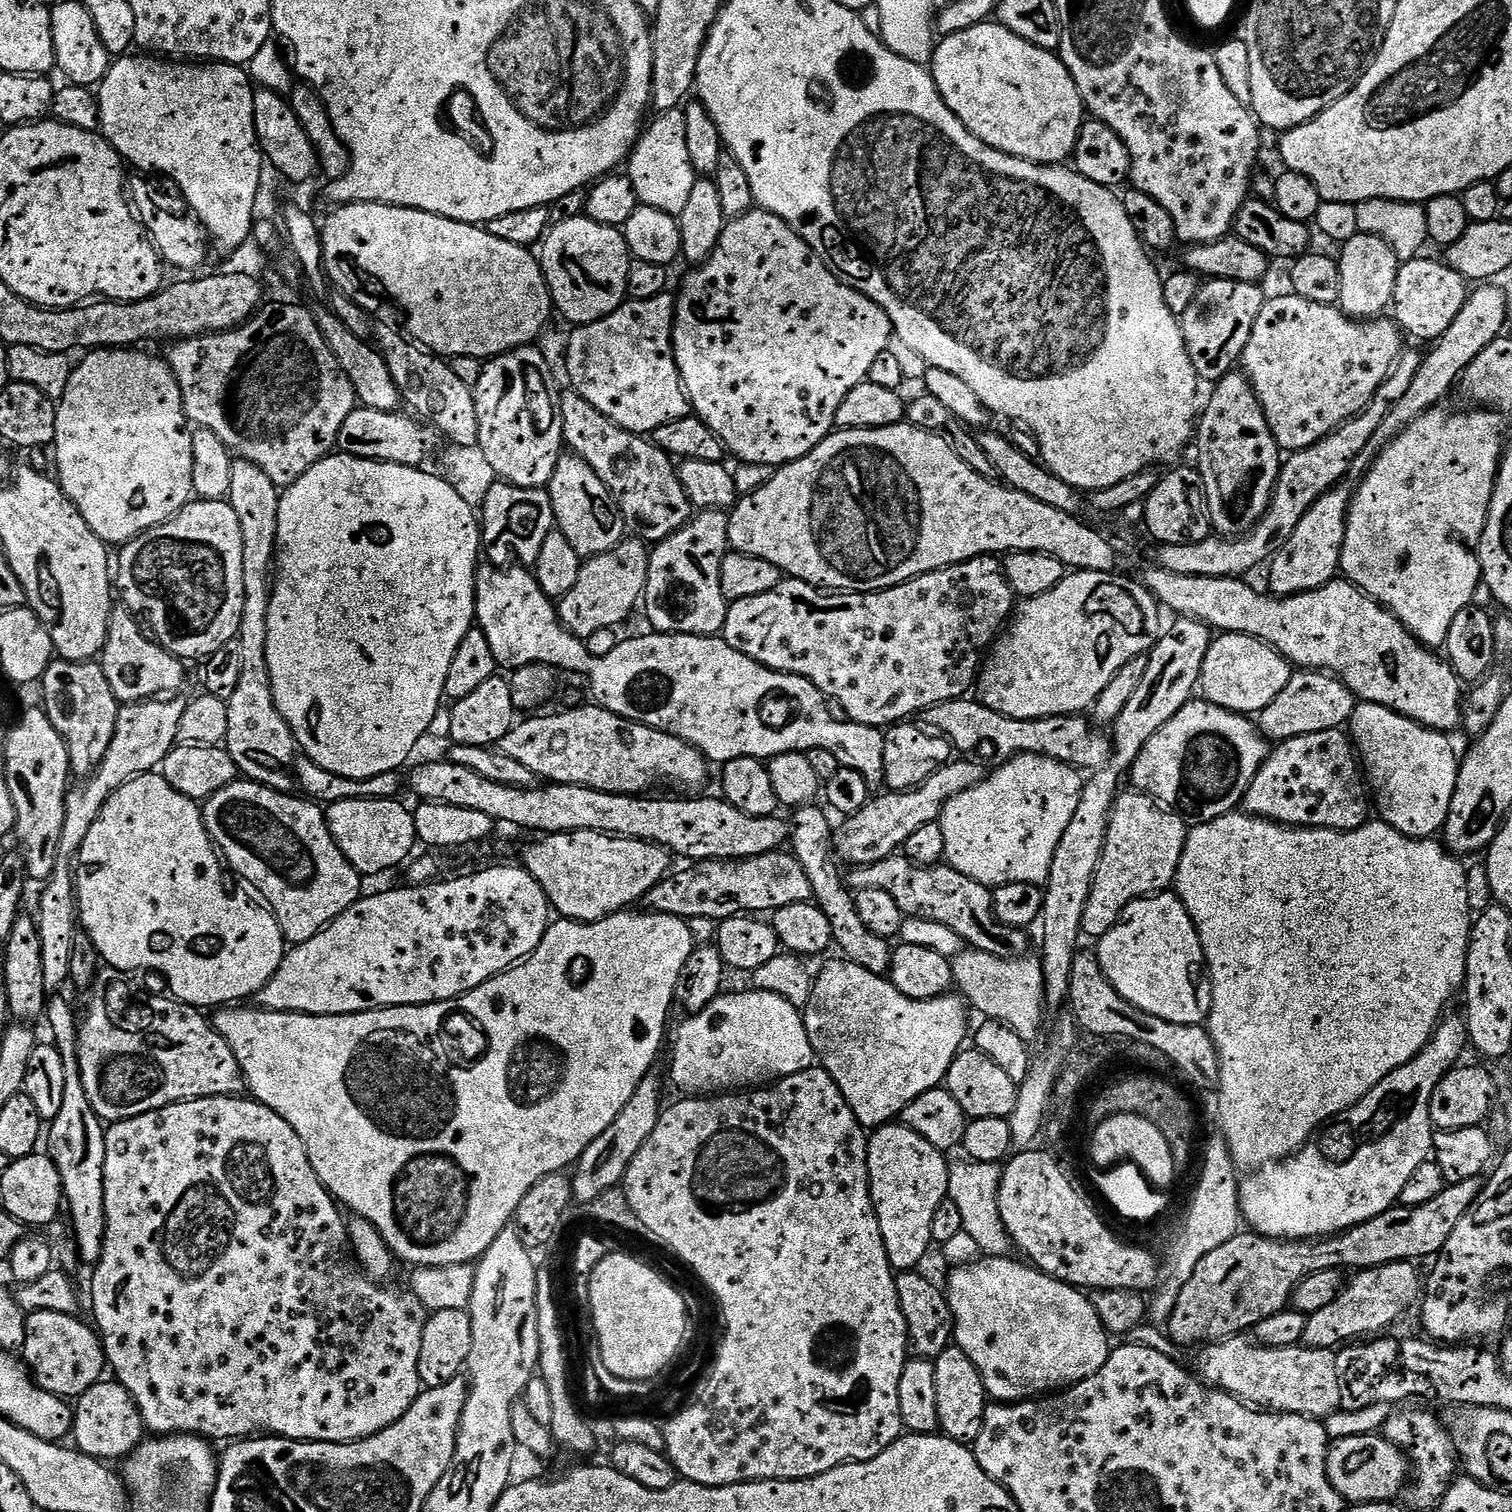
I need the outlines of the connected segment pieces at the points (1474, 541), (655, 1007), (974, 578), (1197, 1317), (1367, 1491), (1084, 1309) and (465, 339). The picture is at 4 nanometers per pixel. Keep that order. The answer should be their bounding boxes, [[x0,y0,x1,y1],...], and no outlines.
[[1340,406,1504,650],[210,910,693,1268],[722,555,1018,730],[1166,1176,1485,1348],[1326,1435,1410,1505],[946,1255,1110,1404],[320,204,554,358]]

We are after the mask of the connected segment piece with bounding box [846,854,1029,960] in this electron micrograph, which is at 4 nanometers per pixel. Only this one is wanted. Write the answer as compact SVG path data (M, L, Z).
M897 854L886 858L882 862L873 864L862 864L851 869L852 873L847 873L846 880L856 892L866 890L886 890L894 902L904 912L905 917L914 919L924 919L926 922L941 923L942 926L949 927L956 932L965 945L978 952L985 952L991 956L998 956L1002 960L1014 960L1018 956L1023 956L1029 951L1028 935L1023 928L1015 928L1001 920L996 912L996 904L992 900L993 889L982 882L976 882L974 878L968 878L964 874L958 874L958 870L949 868L947 863L939 864L916 864L903 854Z

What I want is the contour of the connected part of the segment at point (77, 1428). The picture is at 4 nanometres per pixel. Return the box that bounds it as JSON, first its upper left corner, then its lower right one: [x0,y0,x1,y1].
[70,1378,146,1462]

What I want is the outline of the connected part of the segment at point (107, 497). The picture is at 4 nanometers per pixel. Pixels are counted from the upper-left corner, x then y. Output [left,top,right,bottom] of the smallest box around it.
[56,348,194,546]

